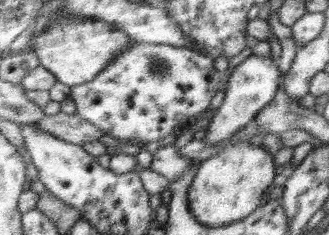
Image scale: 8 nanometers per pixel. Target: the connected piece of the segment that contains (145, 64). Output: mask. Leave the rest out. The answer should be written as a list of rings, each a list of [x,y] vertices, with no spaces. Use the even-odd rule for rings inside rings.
[[[130,39],[130,46],[127,46],[127,49],[123,49],[123,51],[117,55],[106,71],[103,71],[93,82],[73,87],[71,89],[70,97],[74,99],[74,102],[78,107],[78,115],[81,115],[84,119],[100,126],[103,130],[107,131],[107,134],[120,139],[120,141],[130,141],[128,147],[126,147],[126,144],[122,144],[123,149],[130,150],[132,145],[134,145],[132,143],[134,139],[138,139],[138,141],[156,141],[156,139],[162,139],[162,137],[166,137],[180,121],[190,119],[190,117],[194,117],[194,115],[198,115],[200,111],[204,111],[204,109],[210,105],[210,99],[212,99],[212,97],[216,95],[216,92],[221,89],[220,80],[221,74],[214,69],[214,61],[212,61],[212,58],[210,56],[202,55],[202,53],[199,53],[196,49],[159,46],[156,44],[136,42]]]

